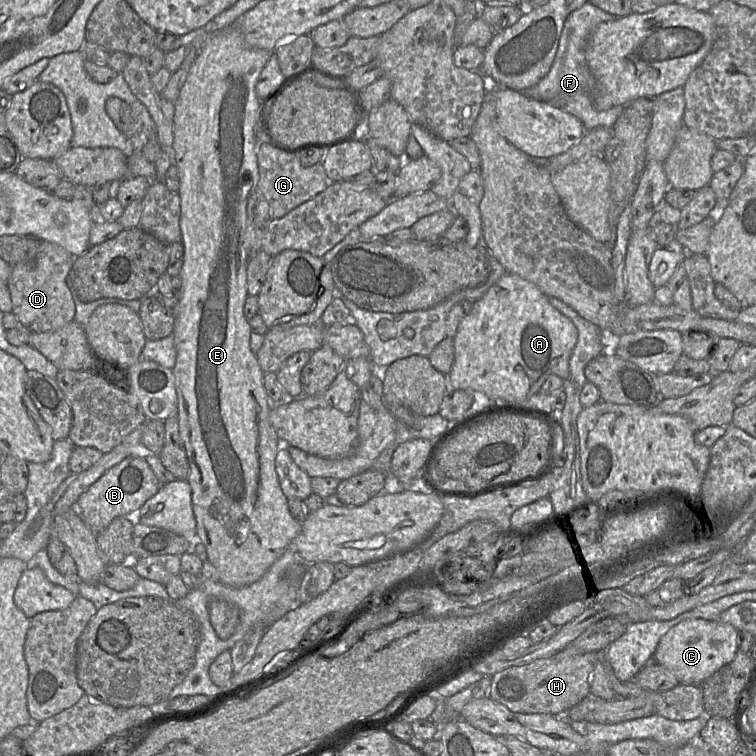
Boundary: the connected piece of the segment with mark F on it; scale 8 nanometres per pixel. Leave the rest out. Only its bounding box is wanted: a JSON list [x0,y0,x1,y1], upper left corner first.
[523,2,623,132]

